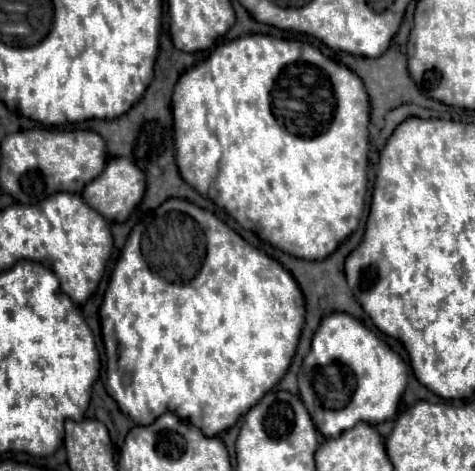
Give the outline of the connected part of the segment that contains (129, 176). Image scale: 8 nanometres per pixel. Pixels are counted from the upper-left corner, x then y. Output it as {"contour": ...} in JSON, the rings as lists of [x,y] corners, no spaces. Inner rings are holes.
{"contour":[[[116,157],[116,159],[110,159],[108,161],[106,169],[102,171],[102,175],[98,179],[90,181],[84,187],[82,197],[86,199],[86,203],[90,203],[90,207],[94,207],[108,221],[122,223],[136,209],[136,205],[140,203],[144,191],[146,191],[146,177],[144,177],[144,173],[138,167],[134,167],[134,163],[130,163],[130,159]]]}

